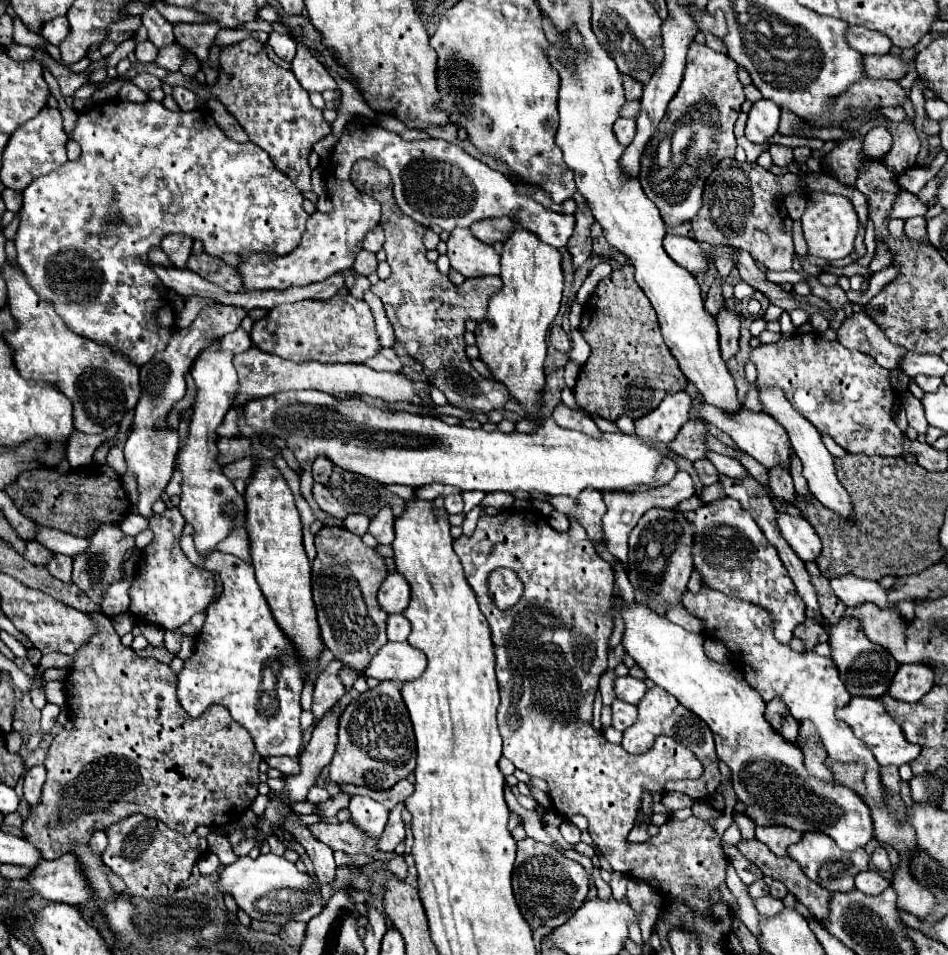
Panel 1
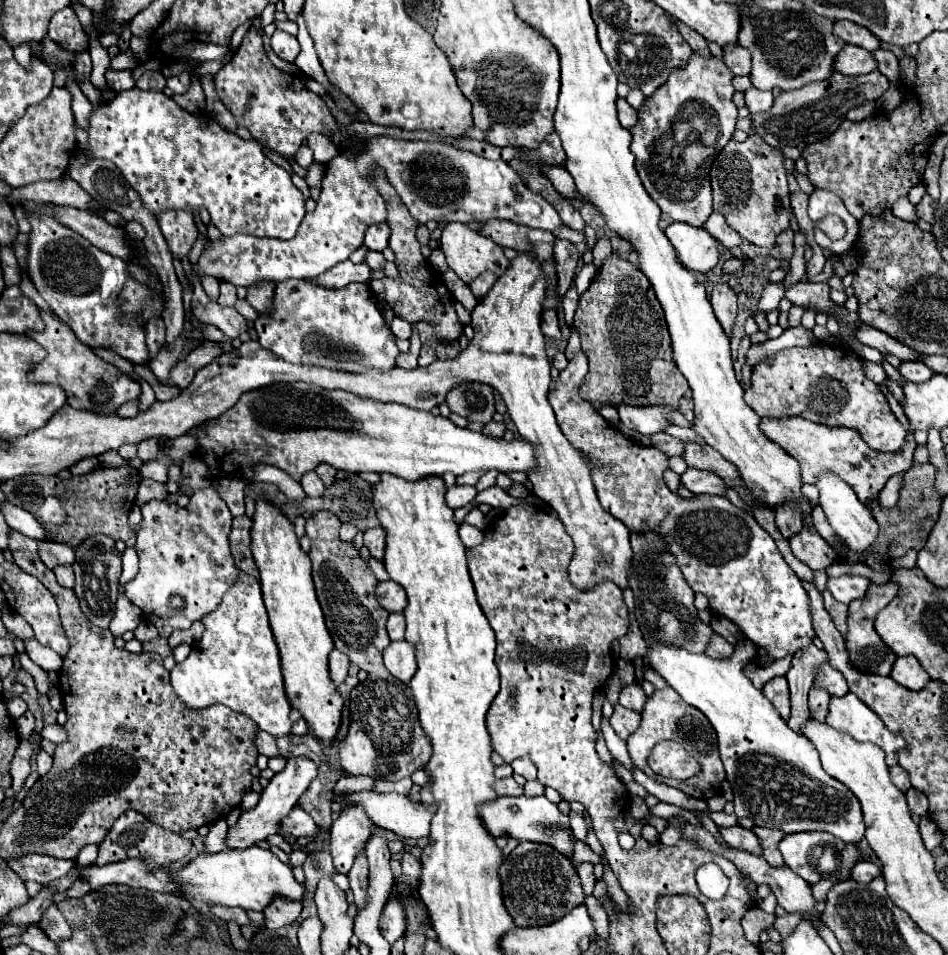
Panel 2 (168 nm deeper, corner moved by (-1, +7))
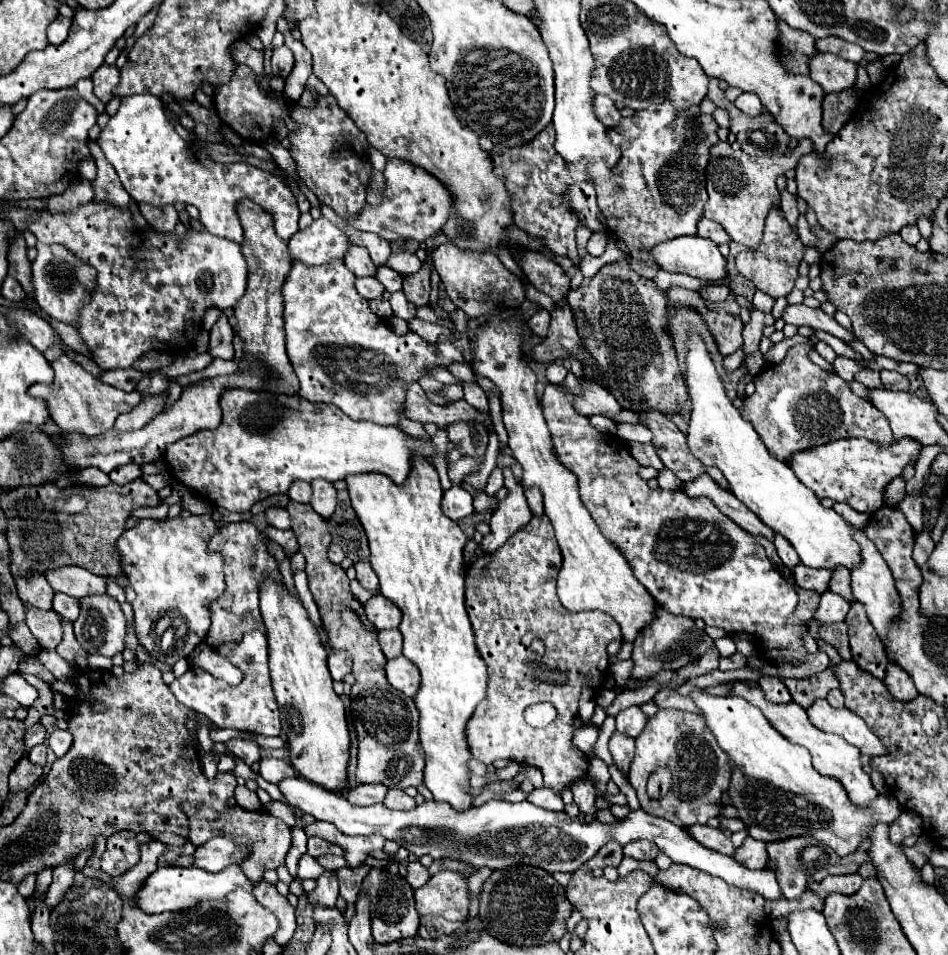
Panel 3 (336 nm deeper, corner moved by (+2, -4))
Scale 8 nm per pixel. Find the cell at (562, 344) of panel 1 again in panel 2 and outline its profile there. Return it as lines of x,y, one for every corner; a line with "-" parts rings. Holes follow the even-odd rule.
542,310
542,334
544,336
550,336
550,338
560,338
560,328
558,328
558,316
556,316
556,310

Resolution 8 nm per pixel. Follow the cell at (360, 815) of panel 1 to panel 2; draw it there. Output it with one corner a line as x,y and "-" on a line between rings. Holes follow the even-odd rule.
344,808
340,818
330,828
330,854
334,870
346,874
352,868
356,852
372,836
372,822
360,812
360,808

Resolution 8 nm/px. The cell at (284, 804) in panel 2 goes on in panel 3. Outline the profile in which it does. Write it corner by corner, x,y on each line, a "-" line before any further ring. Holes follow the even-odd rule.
213,837
207,843
199,845
193,853
195,865
205,871
221,871
227,865
241,863
249,857
249,845
239,845
229,837

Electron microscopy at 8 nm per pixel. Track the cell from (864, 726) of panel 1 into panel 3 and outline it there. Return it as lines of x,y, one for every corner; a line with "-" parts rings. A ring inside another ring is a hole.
817,699
807,709
807,715
817,729
843,737
847,743
859,747
861,755
867,759
887,753
887,749
881,745
881,741
869,731
865,721
859,715
855,715
853,711
849,711
847,707
835,709
827,703
827,699

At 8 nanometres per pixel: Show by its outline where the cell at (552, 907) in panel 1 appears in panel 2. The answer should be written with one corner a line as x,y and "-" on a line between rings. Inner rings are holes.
518,844
508,854
506,862
498,868
498,876
502,882
502,898
506,912
520,928
548,926
552,922
558,922
572,908
584,902
582,884
570,860
548,844

